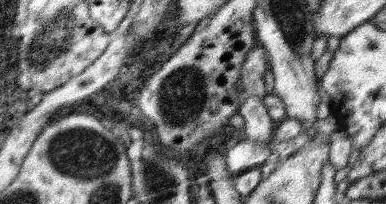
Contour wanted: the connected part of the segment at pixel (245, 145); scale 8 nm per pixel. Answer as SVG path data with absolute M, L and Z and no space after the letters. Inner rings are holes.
M246 139L238 142L225 154L227 170L231 174L237 175L250 168L262 166L272 153L272 146Z

